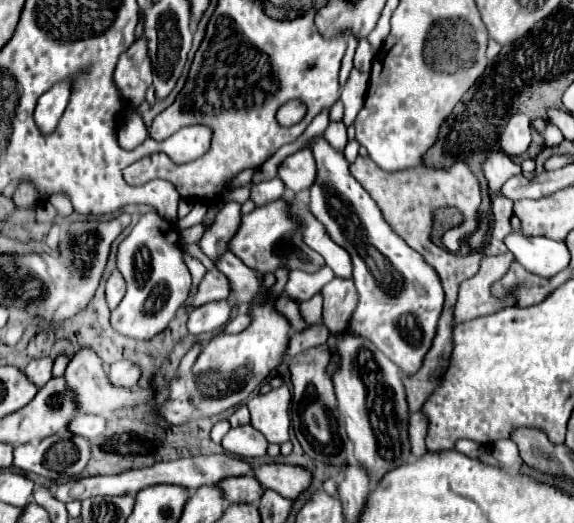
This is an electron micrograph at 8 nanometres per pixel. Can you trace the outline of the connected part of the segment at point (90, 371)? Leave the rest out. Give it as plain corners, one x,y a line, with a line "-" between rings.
81,349
81,351
71,359
71,363
67,365
63,377
65,377
67,389
73,393
77,411
81,411
81,413
107,415
107,413
111,413
111,411
115,411
115,409
121,409
121,407
135,407
135,405
141,405
141,403
151,401
151,391
149,391
149,389
143,389
143,387
133,387
133,389
113,387
113,385
109,383
107,375
105,375
105,369
103,369
99,357
97,357
91,349

